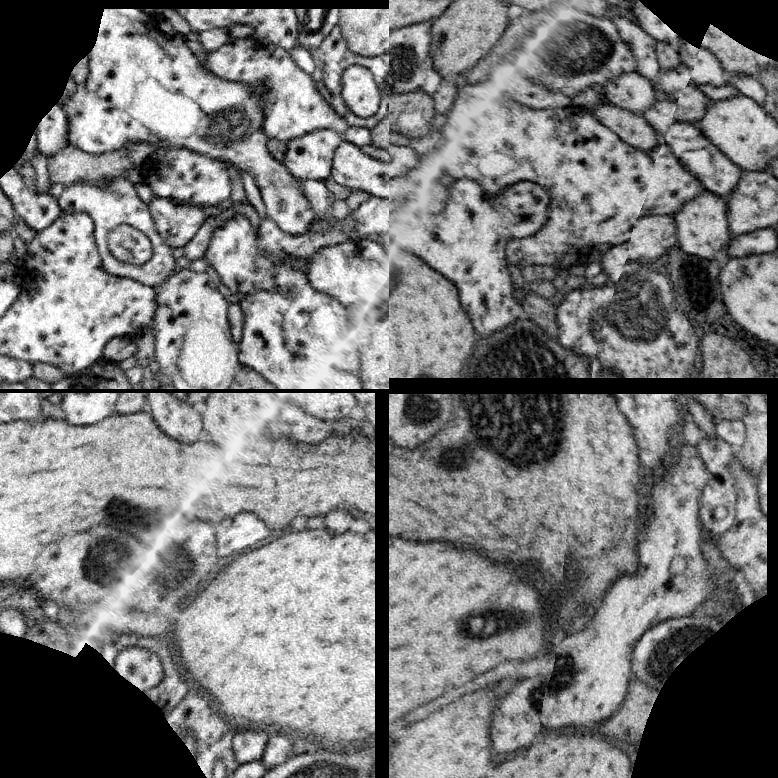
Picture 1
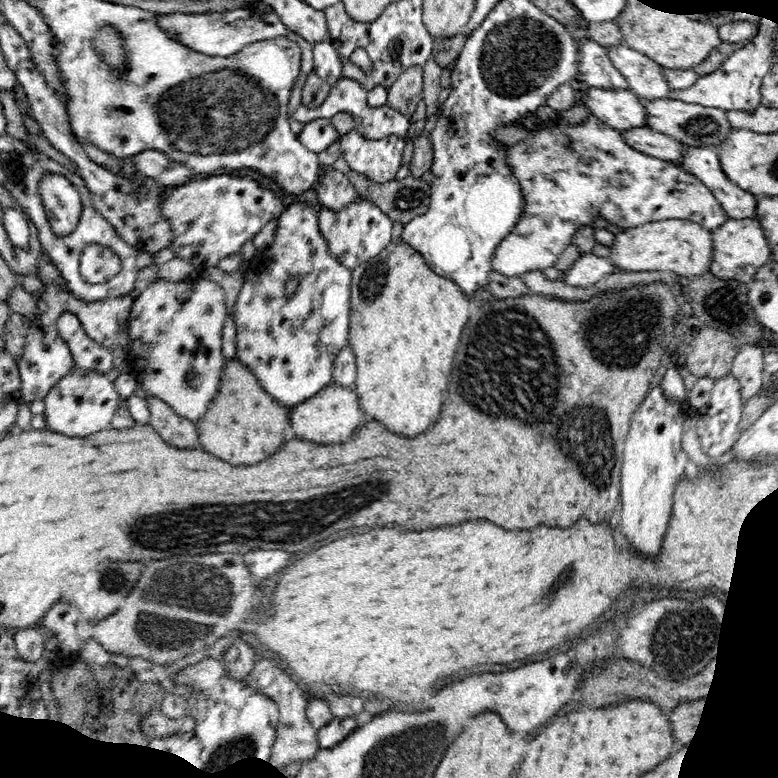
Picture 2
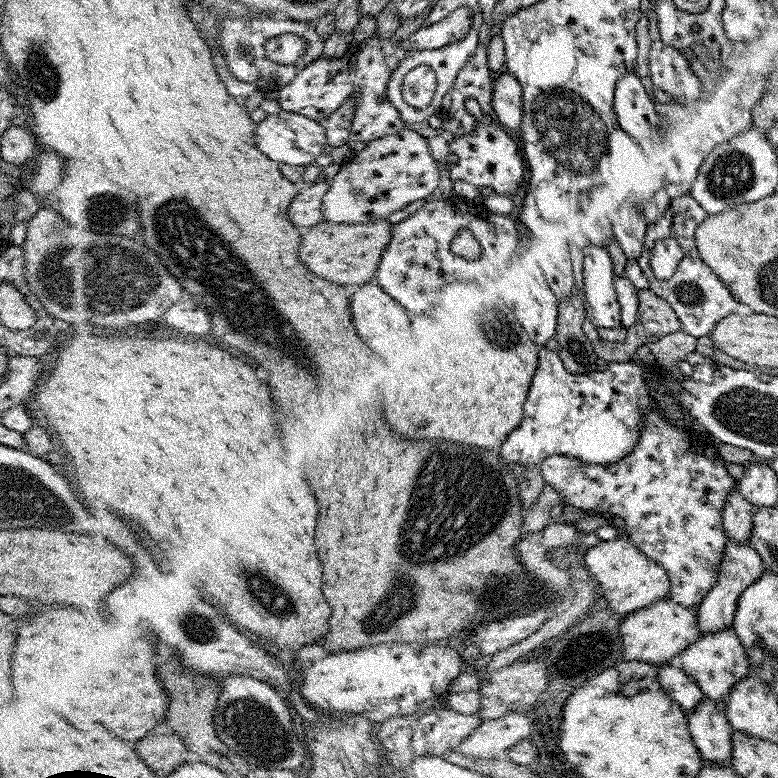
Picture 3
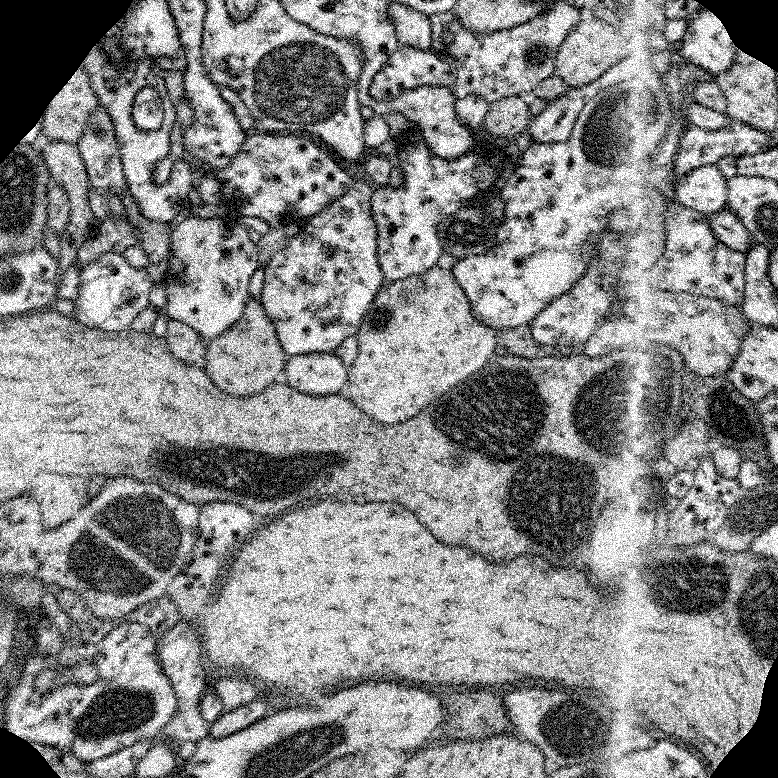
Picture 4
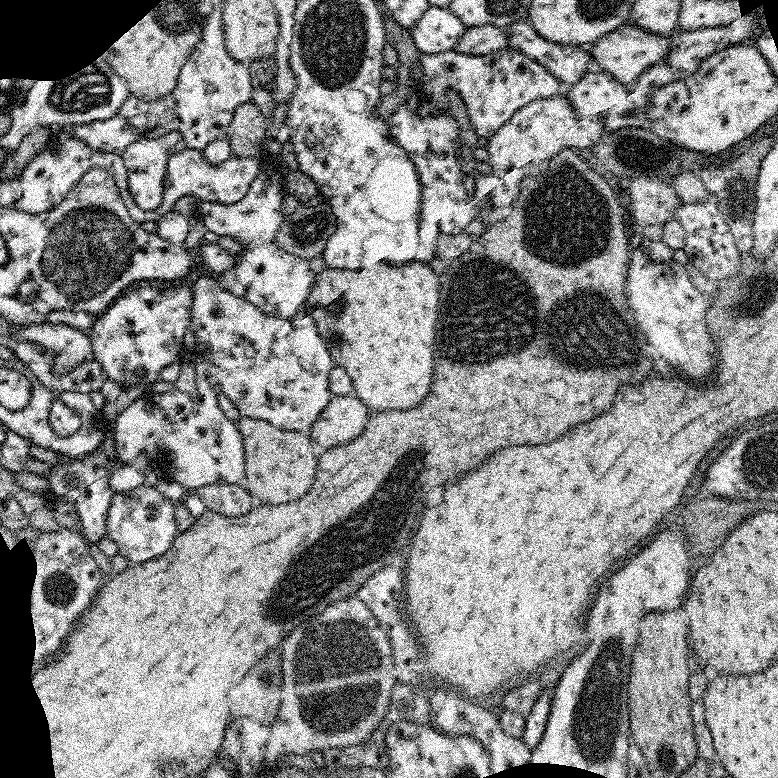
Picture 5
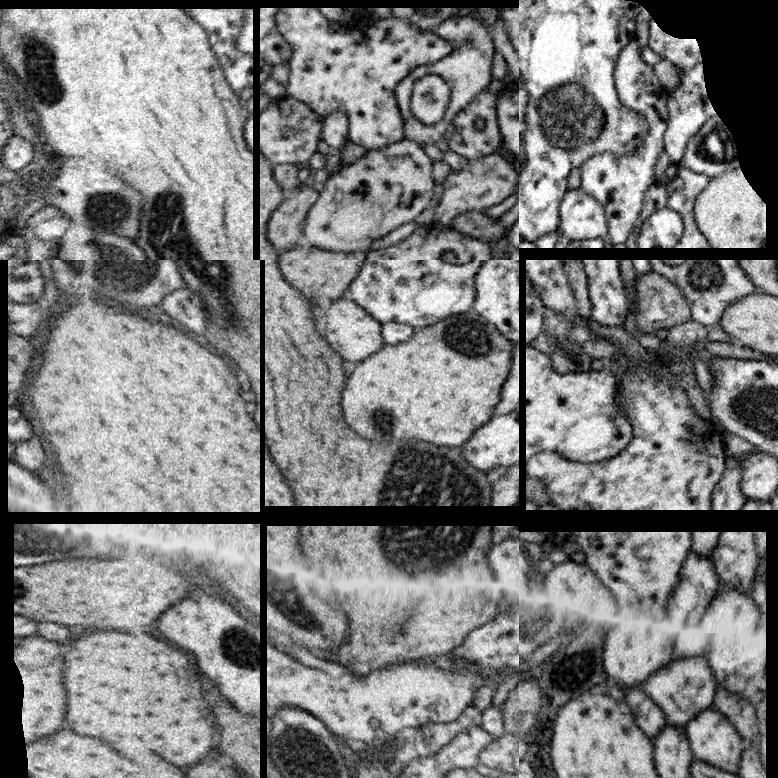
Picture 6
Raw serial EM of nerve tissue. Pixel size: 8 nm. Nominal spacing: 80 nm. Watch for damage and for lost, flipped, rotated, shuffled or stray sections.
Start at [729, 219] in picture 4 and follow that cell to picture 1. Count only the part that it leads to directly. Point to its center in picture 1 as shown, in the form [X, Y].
[632, 126]

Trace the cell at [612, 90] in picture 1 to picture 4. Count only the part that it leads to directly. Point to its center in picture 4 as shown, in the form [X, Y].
[703, 189]

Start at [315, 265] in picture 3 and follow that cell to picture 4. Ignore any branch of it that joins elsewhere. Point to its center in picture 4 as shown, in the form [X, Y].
[247, 356]

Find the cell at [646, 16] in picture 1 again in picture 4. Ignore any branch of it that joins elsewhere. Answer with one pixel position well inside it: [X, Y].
[710, 42]

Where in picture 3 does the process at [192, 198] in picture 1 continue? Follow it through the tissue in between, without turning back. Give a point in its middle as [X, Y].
[507, 92]

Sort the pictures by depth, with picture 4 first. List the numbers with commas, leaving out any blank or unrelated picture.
4, 5, 2, 3, 6, 1

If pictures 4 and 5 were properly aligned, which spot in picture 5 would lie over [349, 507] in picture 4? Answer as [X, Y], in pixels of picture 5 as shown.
[454, 486]

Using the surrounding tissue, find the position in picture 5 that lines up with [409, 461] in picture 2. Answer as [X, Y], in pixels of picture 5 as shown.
[427, 428]

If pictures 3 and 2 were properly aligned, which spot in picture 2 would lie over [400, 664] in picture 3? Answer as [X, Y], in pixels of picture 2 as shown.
[646, 453]

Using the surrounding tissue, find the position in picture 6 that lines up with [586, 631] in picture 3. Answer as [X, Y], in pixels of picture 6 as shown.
[570, 655]

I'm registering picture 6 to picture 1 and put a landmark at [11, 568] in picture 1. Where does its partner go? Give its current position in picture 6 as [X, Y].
[72, 136]

